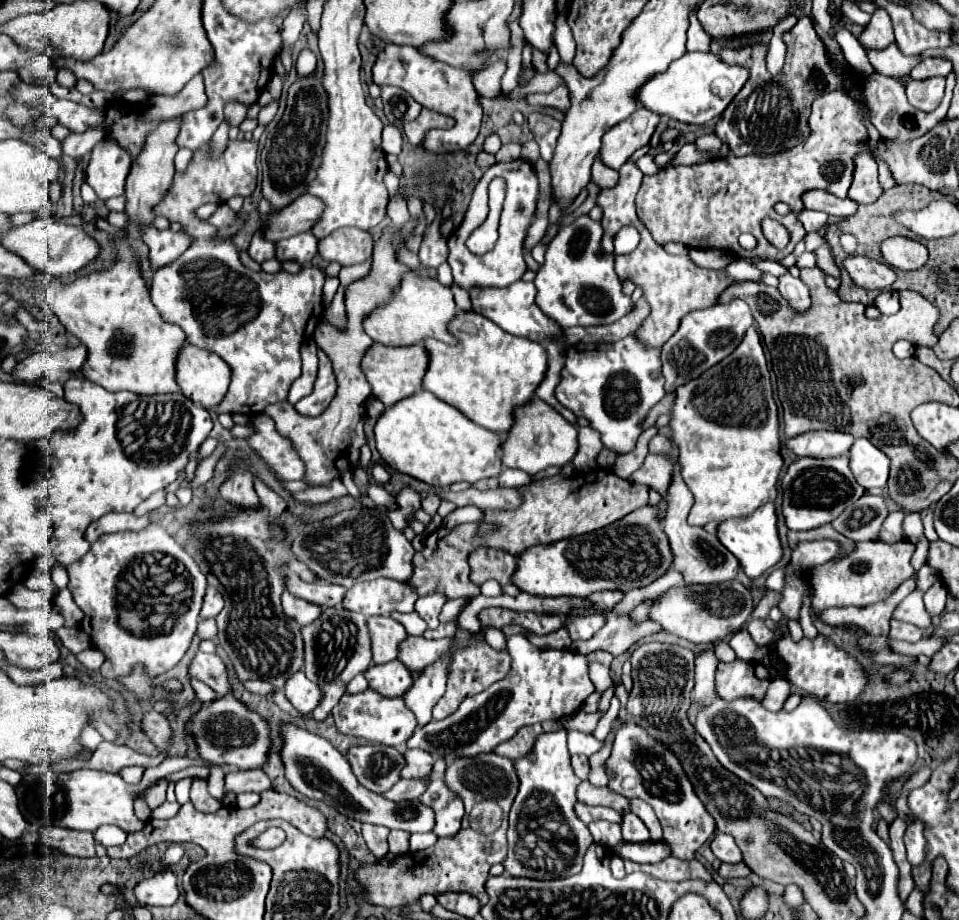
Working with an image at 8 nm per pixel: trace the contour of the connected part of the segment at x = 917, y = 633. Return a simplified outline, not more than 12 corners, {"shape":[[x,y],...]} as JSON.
{"shape":[[891,621],[889,637],[915,643],[932,635],[933,627],[920,629]]}

